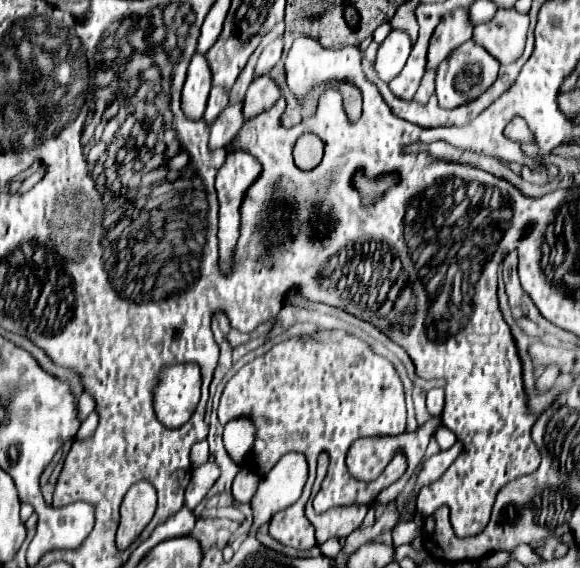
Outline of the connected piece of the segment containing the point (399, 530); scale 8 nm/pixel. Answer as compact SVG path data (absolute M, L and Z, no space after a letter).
M404 520L398 522L392 530L394 536L394 546L402 546L402 544L410 544L410 540L414 540L414 536L418 536L418 524L416 520Z

